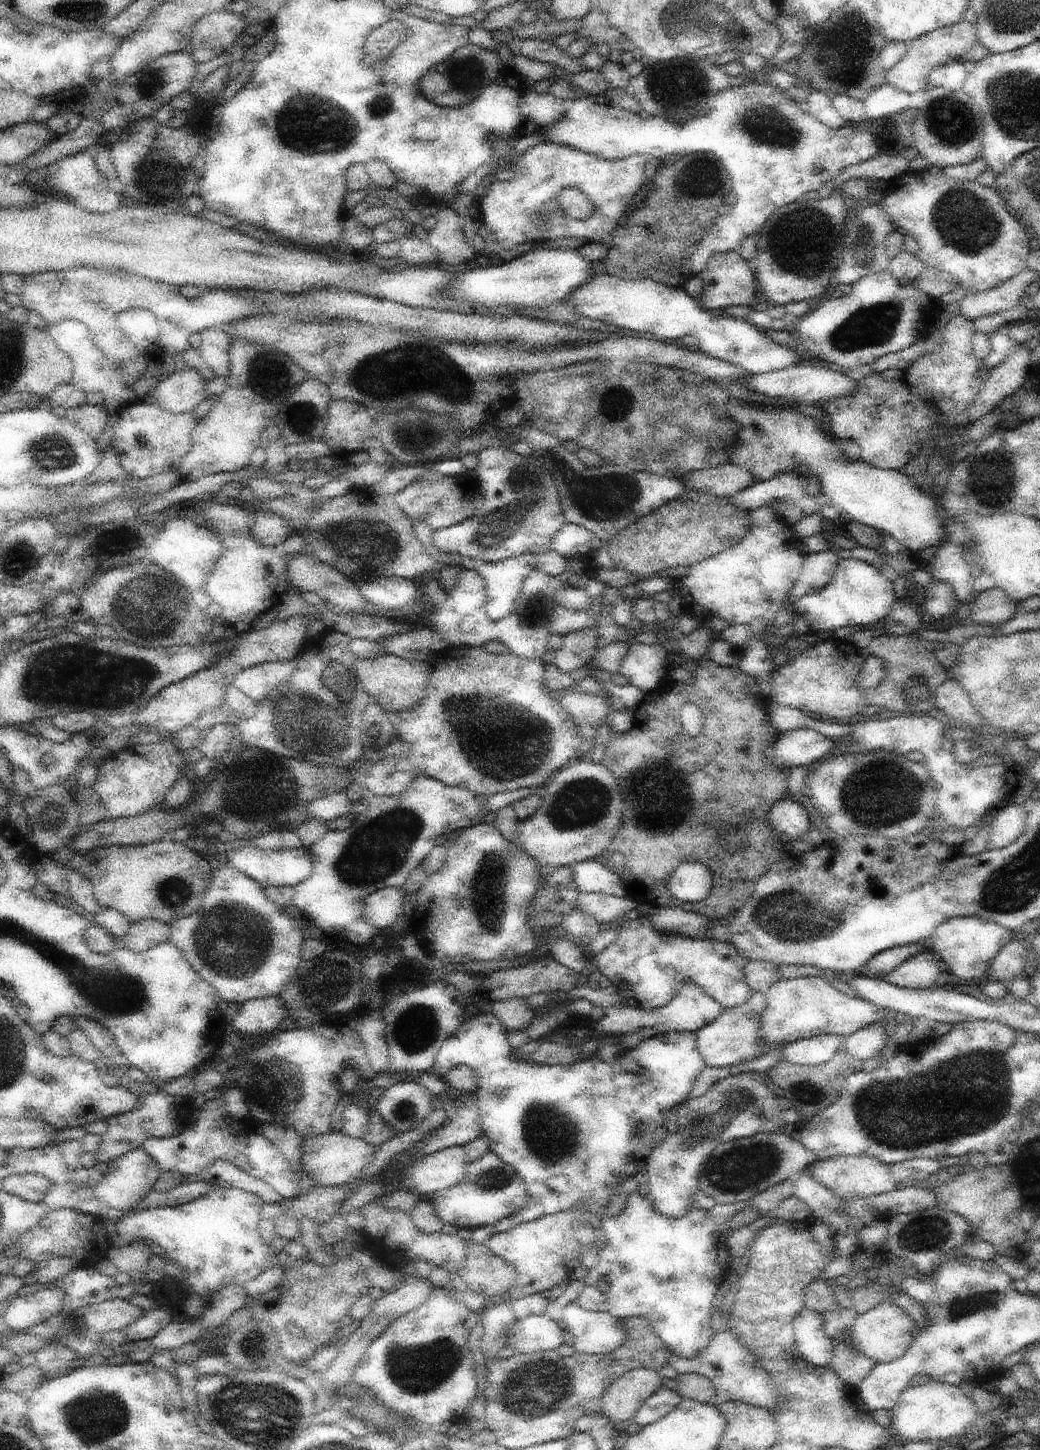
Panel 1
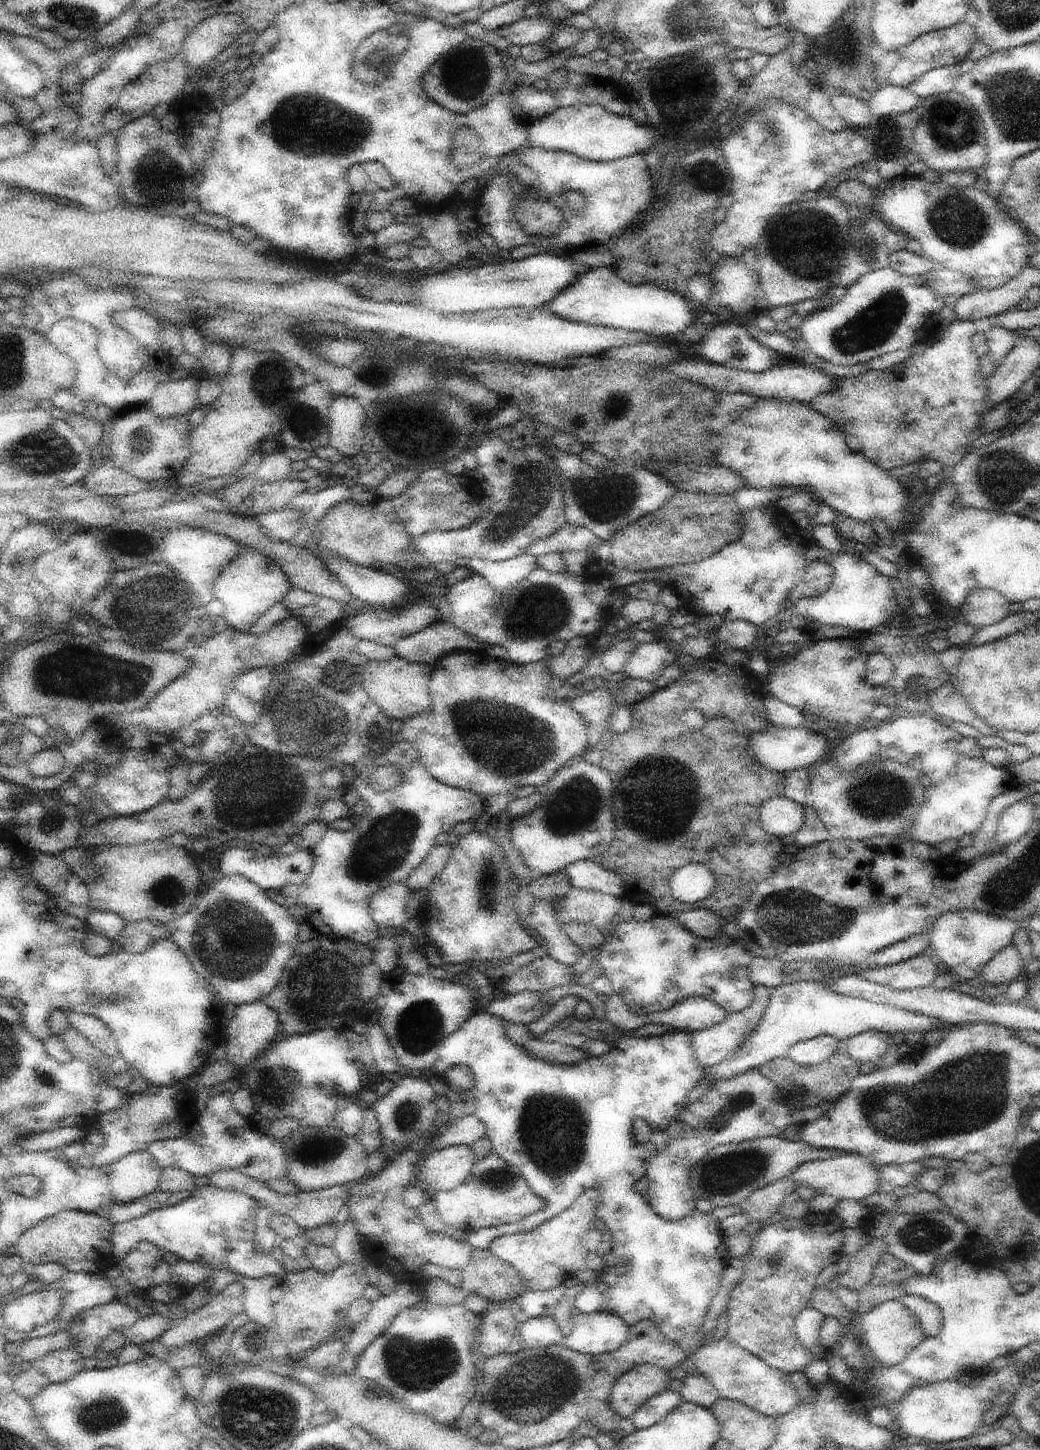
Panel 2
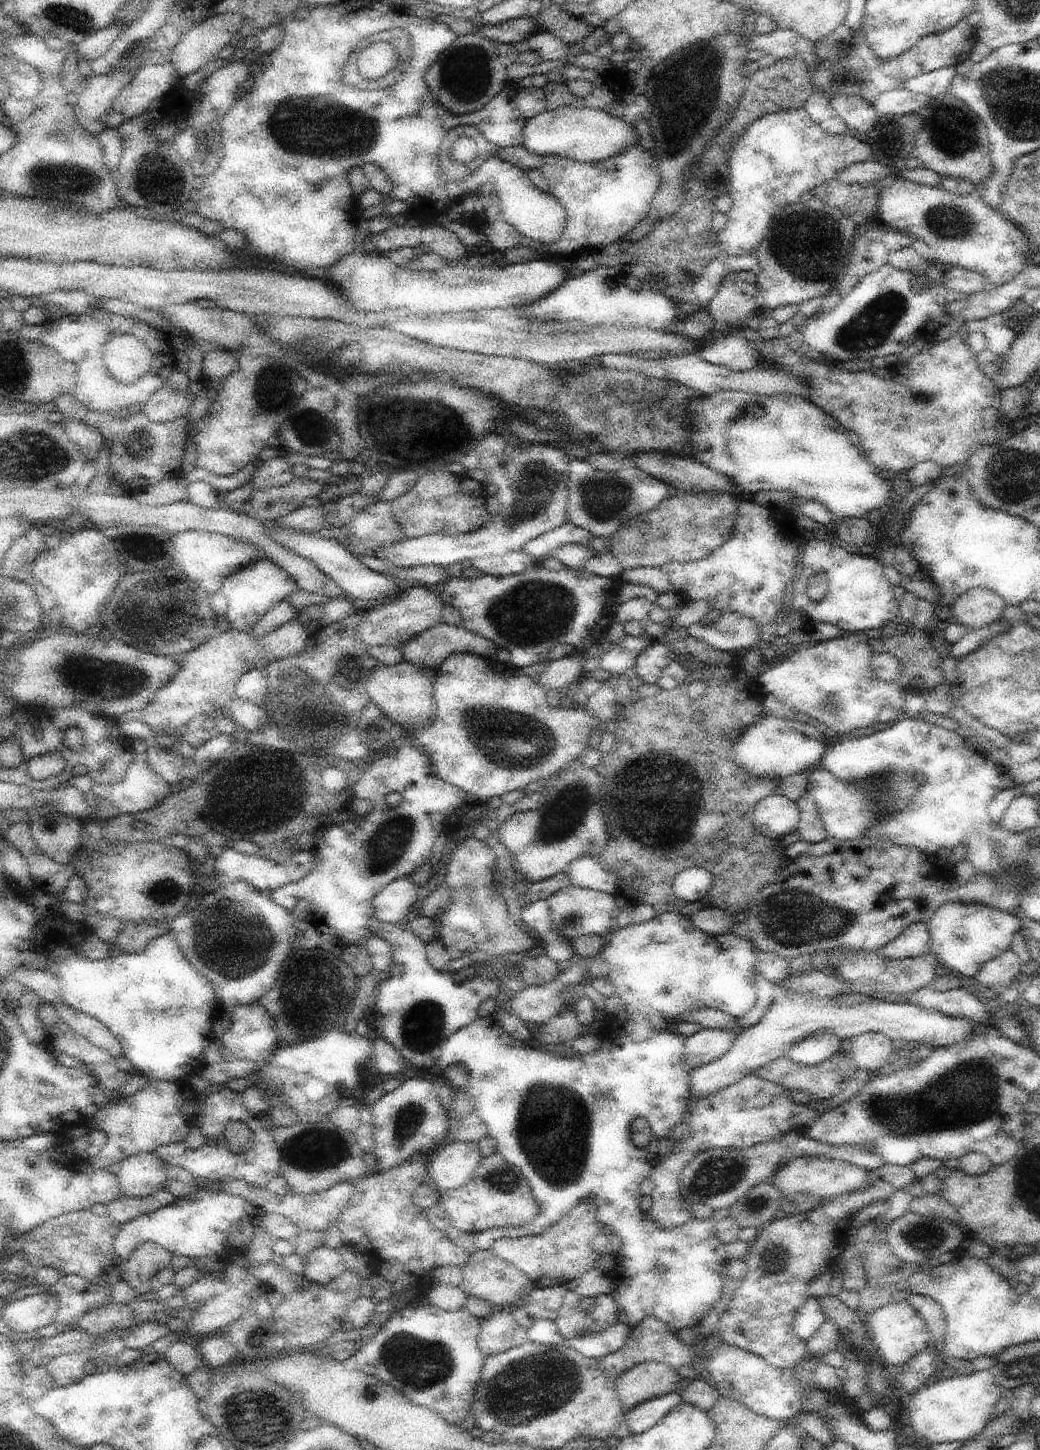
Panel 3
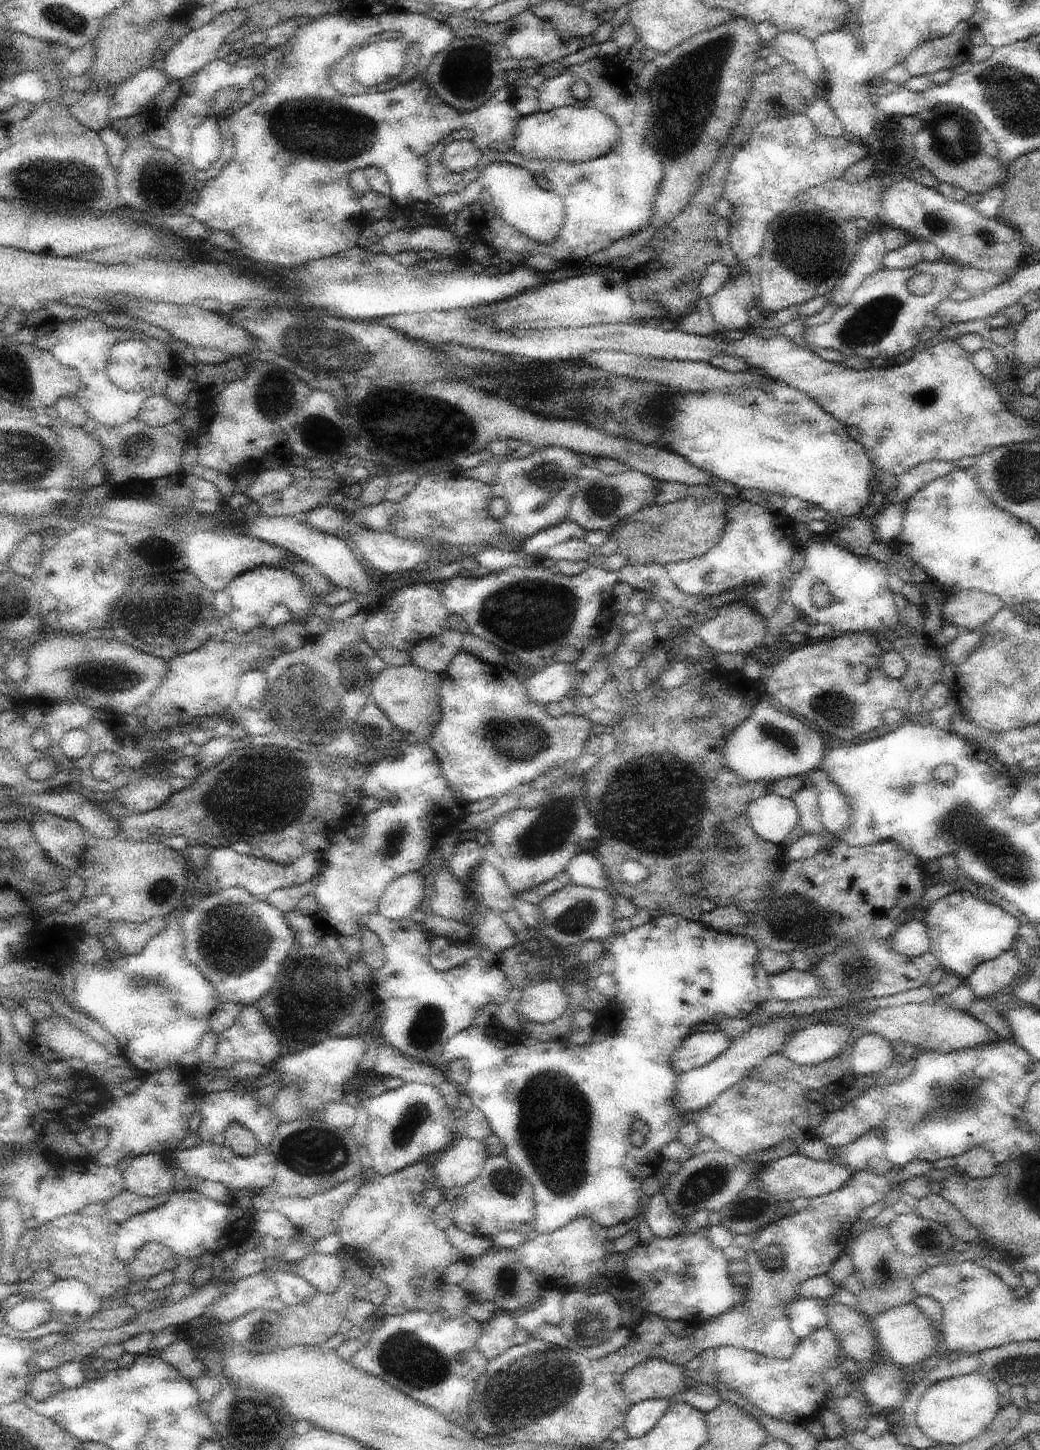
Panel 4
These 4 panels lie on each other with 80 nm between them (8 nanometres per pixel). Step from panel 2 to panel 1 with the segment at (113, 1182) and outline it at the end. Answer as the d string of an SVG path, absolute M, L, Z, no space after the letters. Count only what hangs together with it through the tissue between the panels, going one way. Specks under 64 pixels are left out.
M132 1148L109 1165L100 1164L99 1166L105 1177L94 1187L94 1194L103 1205L126 1212L134 1210L135 1206L146 1198L146 1195L155 1188L156 1181L162 1174L156 1161L144 1149Z

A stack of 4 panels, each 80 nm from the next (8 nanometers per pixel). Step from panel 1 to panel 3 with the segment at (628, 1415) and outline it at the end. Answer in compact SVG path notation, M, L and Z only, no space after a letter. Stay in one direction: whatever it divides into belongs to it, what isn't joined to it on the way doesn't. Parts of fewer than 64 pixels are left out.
M642 1362L626 1372L616 1386L616 1394L626 1412L666 1394L680 1392L680 1374L662 1362Z

